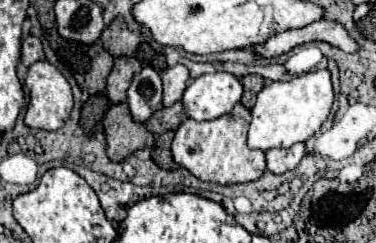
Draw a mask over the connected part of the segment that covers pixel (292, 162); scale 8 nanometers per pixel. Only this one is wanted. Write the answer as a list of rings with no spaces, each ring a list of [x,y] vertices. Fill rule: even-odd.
[[[296,143],[290,149],[270,149],[270,151],[266,151],[268,171],[272,171],[274,175],[282,175],[290,169],[296,169],[304,155],[306,155],[304,143]]]

